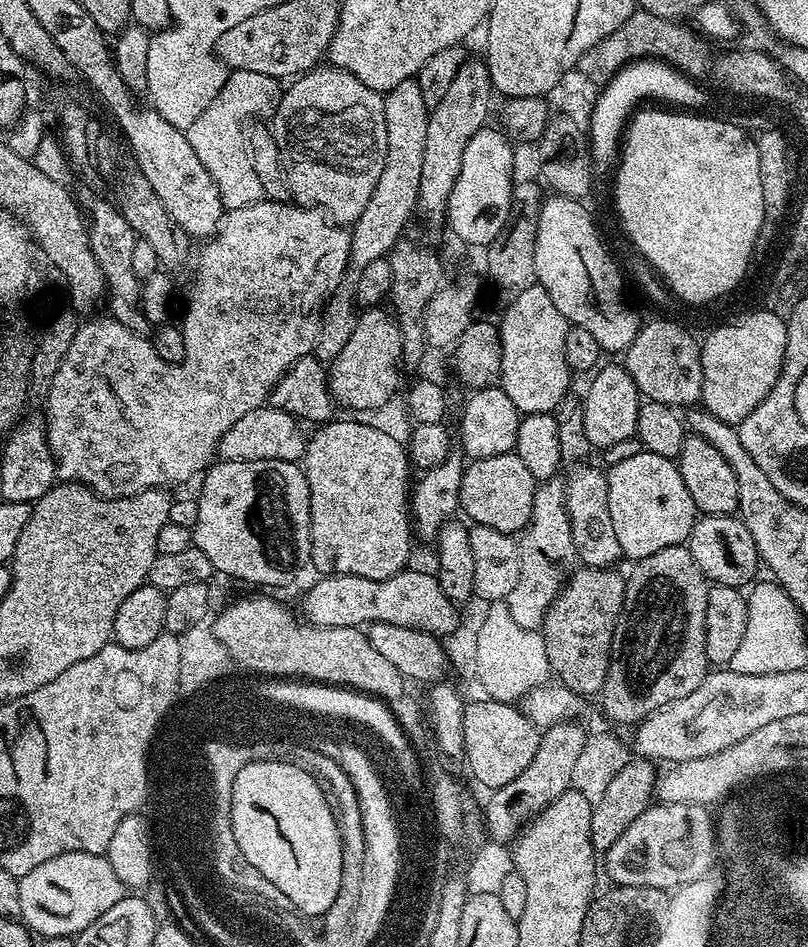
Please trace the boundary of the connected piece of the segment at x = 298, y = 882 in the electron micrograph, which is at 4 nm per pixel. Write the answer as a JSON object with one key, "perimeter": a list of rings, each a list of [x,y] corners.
{"perimeter":[[[283,759],[254,761],[238,772],[232,796],[234,838],[247,861],[258,873],[278,886],[297,912],[313,918],[330,910],[338,897],[342,878],[342,846],[334,814],[315,778]]]}

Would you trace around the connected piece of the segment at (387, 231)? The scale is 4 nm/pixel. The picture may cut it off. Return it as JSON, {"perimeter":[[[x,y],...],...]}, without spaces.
{"perimeter":[[[419,79],[398,82],[389,92],[383,93],[386,110],[386,162],[382,175],[366,210],[351,225],[352,249],[348,255],[349,265],[358,270],[366,262],[387,257],[397,240],[405,235],[408,219],[417,211],[418,182],[422,182],[422,150],[426,150],[426,126],[428,113],[426,98],[422,96]]]}

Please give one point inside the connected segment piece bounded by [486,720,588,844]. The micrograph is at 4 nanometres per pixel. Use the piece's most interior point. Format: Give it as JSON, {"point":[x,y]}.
{"point":[549,775]}

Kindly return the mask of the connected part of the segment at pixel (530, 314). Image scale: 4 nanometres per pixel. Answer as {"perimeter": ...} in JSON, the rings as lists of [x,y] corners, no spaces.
{"perimeter":[[[538,283],[532,284],[526,290],[515,293],[511,297],[512,305],[504,312],[504,317],[498,320],[500,333],[500,378],[499,387],[504,389],[506,398],[514,402],[514,406],[522,414],[555,413],[560,403],[566,398],[564,392],[568,388],[570,369],[566,362],[566,330],[570,326],[568,320],[550,302],[550,294]]]}

